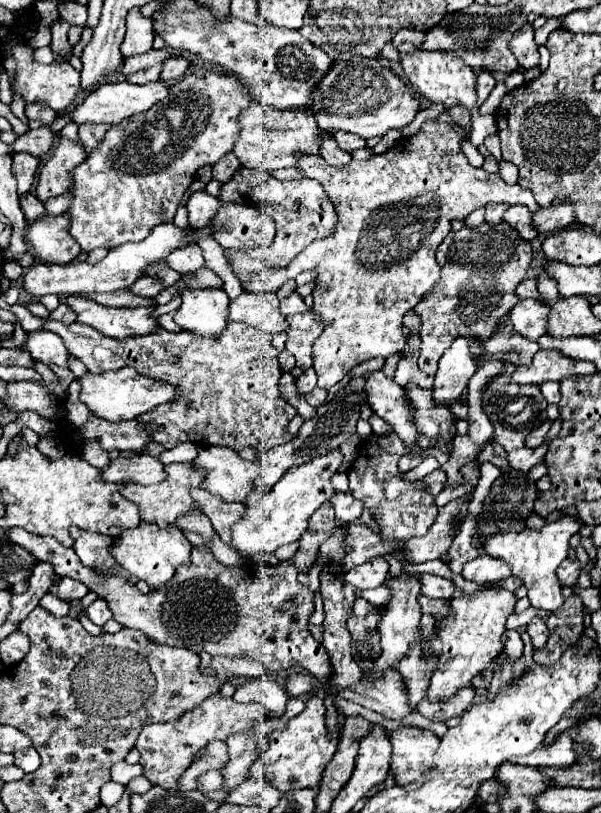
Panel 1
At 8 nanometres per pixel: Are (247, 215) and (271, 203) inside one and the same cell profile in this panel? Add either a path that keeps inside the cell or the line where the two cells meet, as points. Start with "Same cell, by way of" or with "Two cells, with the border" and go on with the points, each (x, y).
Two cells, with the border (224, 251), (268, 248), (274, 242), (276, 236), (275, 221), (268, 214), (265, 214), (259, 206), (249, 202)

